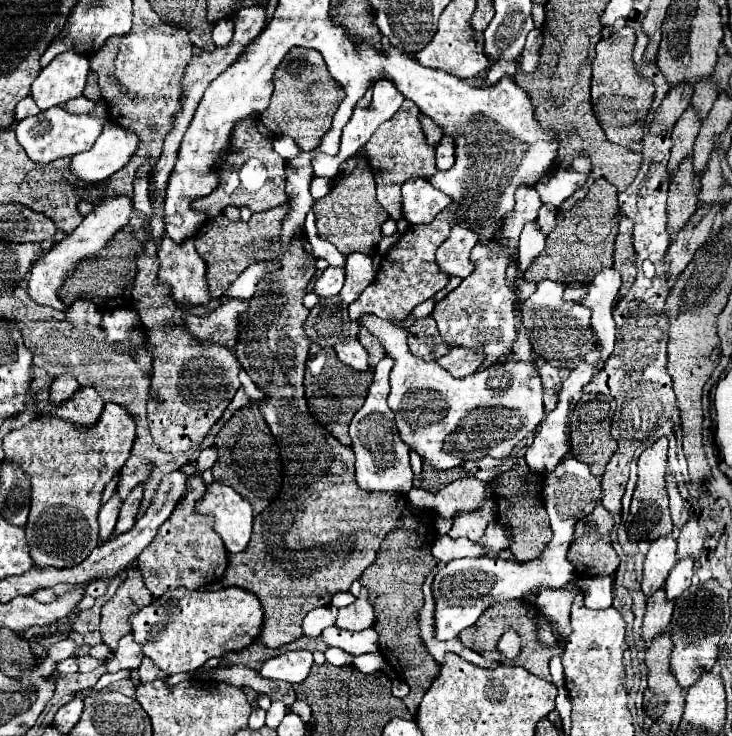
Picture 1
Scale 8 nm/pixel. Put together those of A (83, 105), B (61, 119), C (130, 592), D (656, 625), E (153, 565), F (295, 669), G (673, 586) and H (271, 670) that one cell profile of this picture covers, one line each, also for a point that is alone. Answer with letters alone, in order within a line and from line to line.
A
B
C
D
E
F H
G

